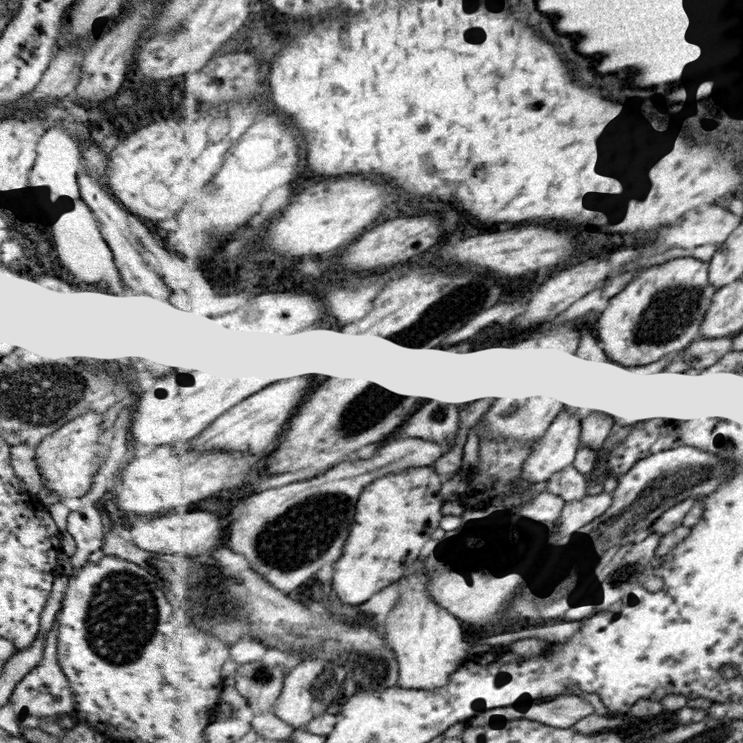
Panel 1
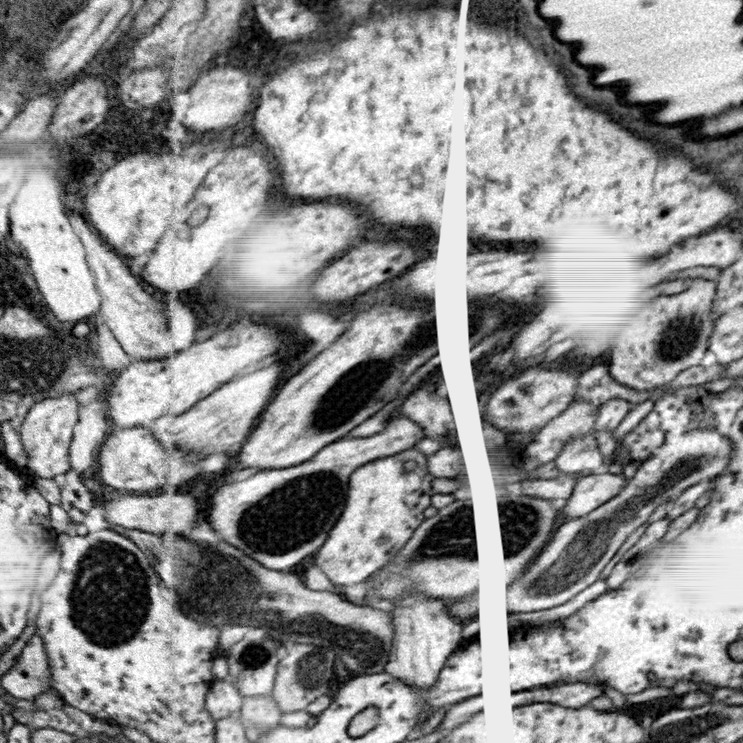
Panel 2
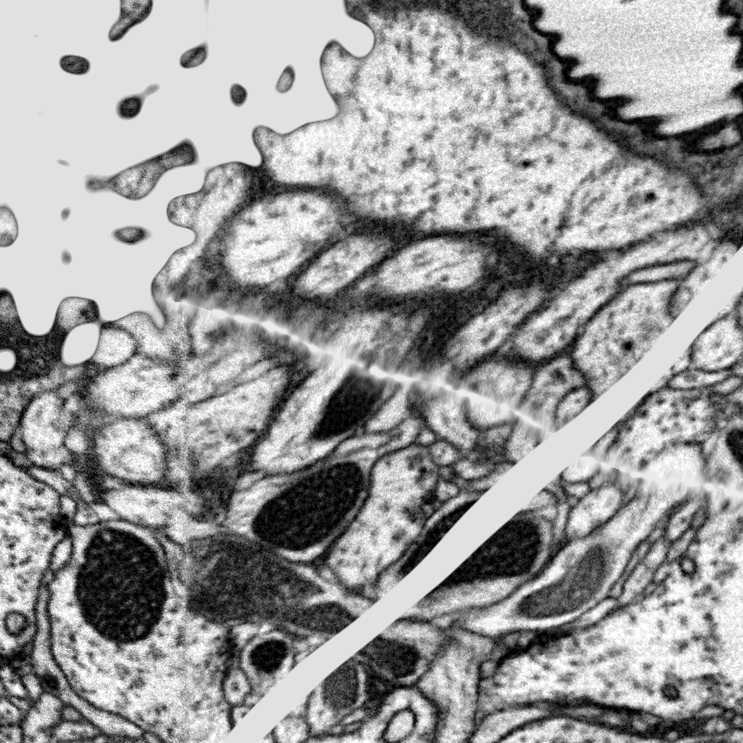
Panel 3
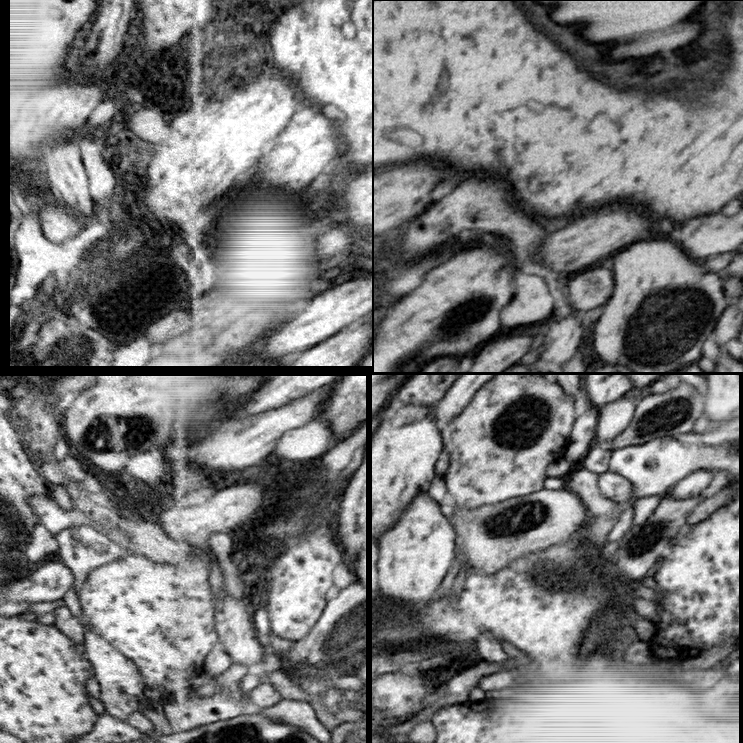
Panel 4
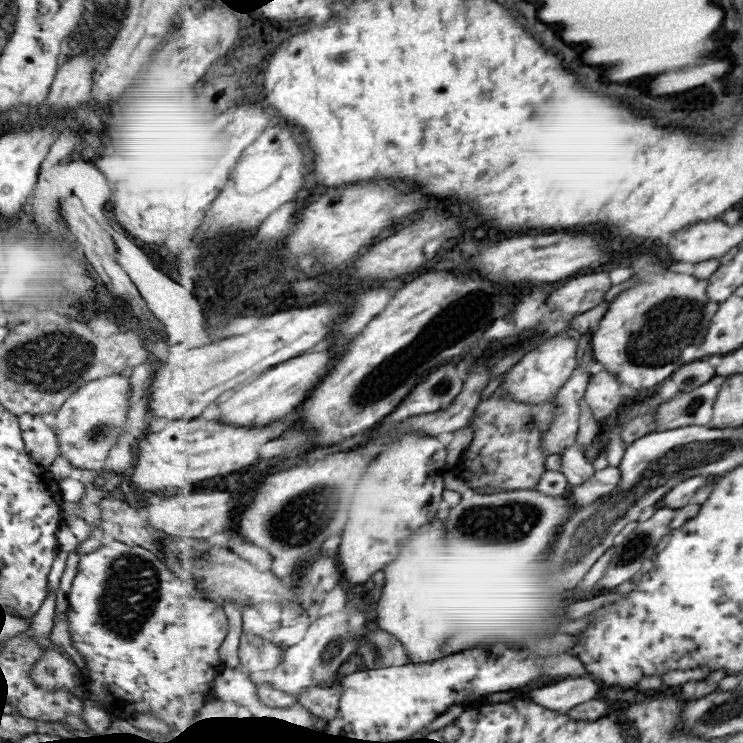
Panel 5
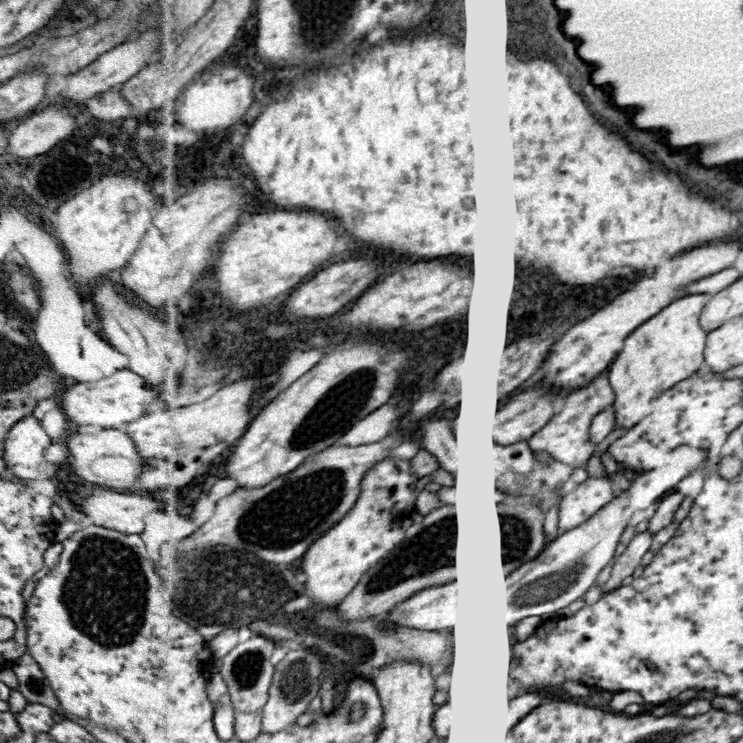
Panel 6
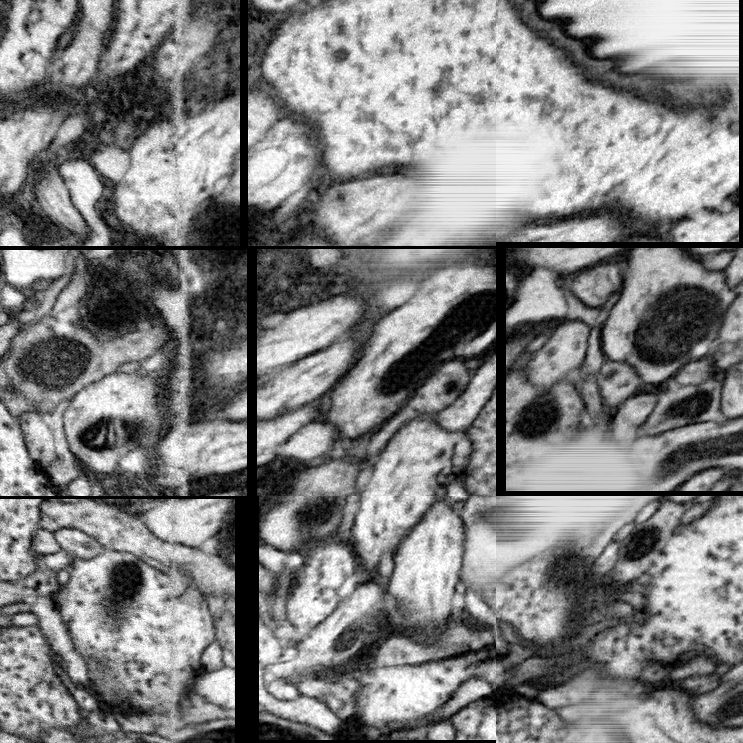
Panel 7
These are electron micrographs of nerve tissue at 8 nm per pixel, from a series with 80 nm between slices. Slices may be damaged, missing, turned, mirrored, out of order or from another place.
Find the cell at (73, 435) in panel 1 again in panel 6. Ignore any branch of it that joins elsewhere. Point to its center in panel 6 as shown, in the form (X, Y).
(24, 449)

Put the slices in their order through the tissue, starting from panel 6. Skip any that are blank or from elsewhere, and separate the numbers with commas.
6, 3, 2, 1, 5, 7, 4

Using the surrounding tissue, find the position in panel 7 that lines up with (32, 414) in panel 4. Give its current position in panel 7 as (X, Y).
(37, 412)

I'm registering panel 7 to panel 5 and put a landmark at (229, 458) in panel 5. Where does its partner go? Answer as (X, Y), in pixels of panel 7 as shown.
(228, 460)

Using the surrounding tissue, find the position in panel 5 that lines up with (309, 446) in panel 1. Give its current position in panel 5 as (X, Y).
(312, 431)

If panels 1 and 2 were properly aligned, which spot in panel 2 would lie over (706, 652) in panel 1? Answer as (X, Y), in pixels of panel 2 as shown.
(716, 632)

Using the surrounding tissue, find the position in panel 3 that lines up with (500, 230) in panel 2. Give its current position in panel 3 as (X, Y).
(465, 213)

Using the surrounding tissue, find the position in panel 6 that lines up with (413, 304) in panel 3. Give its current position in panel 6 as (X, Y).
(421, 321)

